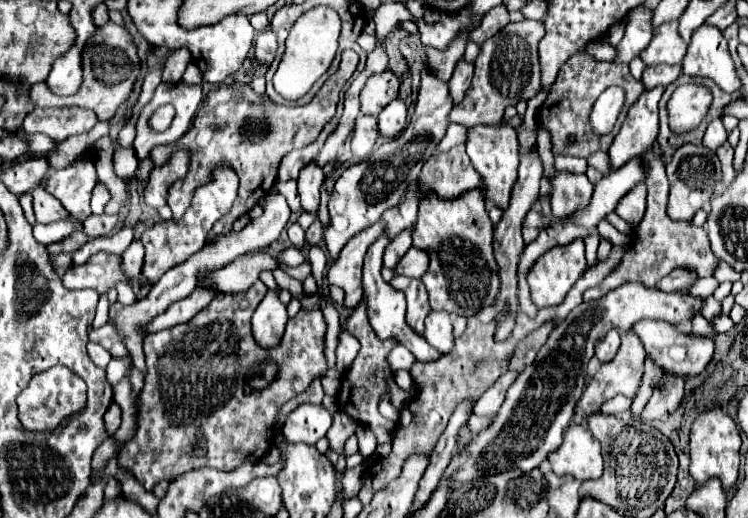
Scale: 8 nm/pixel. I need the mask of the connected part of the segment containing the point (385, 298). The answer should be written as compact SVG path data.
M382 231L382 235L370 245L368 253L366 253L366 259L364 259L364 273L362 273L362 281L364 281L364 299L368 303L368 319L376 331L376 335L380 339L388 339L388 337L394 337L398 343L402 343L404 347L408 347L414 357L422 363L432 363L432 361L438 361L442 355L440 351L436 351L422 335L418 335L408 323L406 323L406 295L398 289L394 289L392 285L384 283L382 277L380 277L380 269L382 269L382 253L384 253L384 247L388 245L388 237L386 237L386 231Z

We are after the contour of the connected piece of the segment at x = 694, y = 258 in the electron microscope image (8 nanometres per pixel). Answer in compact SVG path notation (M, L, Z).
M652 151L646 155L646 161L648 161L648 179L646 179L648 209L646 209L646 215L640 221L640 225L636 227L634 241L632 241L630 249L624 253L622 261L612 269L612 273L608 273L604 277L604 281L598 287L584 291L586 301L600 299L602 295L606 295L606 291L610 291L610 289L614 289L630 279L642 279L642 283L646 283L648 287L656 287L656 283L676 267L690 267L700 277L712 277L716 267L718 267L718 259L710 251L708 235L706 235L704 227L694 227L690 221L686 221L686 223L672 221L668 217L668 213L666 213L668 179L666 179L664 163L660 161L660 157Z

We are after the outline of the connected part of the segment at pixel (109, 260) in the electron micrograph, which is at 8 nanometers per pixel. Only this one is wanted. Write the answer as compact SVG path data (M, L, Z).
M106 251L92 255L80 267L72 265L62 277L64 287L68 289L94 287L98 293L106 293L120 279L126 279L126 275L120 271L120 255L112 255Z

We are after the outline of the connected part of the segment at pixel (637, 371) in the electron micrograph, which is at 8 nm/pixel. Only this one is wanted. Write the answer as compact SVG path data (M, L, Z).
M630 333L622 335L622 345L620 345L618 355L610 363L604 363L602 369L598 371L598 375L594 375L592 383L584 389L584 393L580 397L580 403L578 403L580 415L576 417L576 423L580 423L580 417L588 417L590 413L596 413L600 403L604 403L604 401L608 401L616 395L626 395L626 397L634 399L638 395L640 385L642 385L644 359L646 359L646 353L642 351L642 343L638 343L638 339L634 339L634 335L630 335Z

